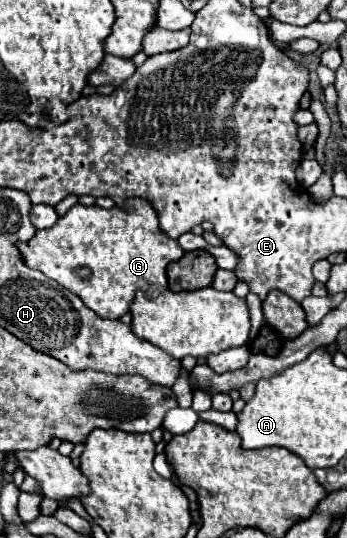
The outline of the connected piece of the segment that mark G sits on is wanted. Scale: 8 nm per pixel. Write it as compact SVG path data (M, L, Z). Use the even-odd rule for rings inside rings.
M142 199L130 201L130 209L102 209L98 205L84 207L76 203L54 227L38 231L28 243L18 243L16 247L30 269L42 271L64 289L76 293L102 319L120 319L128 313L138 289L146 291L158 285L160 293L166 289L174 293L196 291L212 285L218 269L210 253L184 253L178 241L166 237L158 227L158 217L150 209L150 203Z

